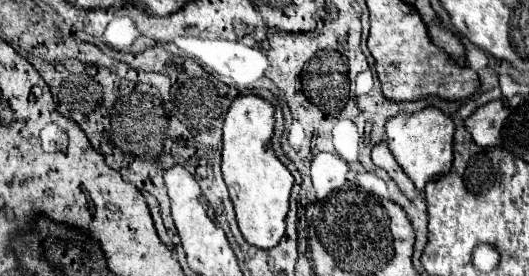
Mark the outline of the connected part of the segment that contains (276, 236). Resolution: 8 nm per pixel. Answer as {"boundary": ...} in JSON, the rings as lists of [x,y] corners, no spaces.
{"boundary":[[[256,95],[234,99],[224,123],[222,149],[222,173],[230,191],[230,199],[234,203],[240,233],[248,245],[254,245],[262,251],[274,249],[282,239],[288,215],[288,199],[294,183],[294,177],[276,159],[270,147],[274,129],[272,115],[274,107]]]}

